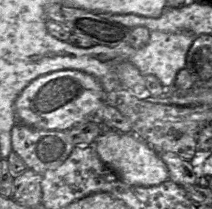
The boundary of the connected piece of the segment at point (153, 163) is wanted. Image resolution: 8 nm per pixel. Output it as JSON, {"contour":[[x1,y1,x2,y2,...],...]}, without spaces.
{"contour":[[104,130,92,146,102,162,128,184,149,187,160,185,169,179,168,169,158,153,132,133]]}

